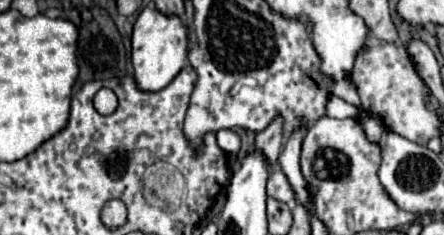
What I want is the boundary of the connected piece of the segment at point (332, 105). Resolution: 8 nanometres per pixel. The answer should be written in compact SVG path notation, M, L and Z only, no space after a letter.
M330 96L326 102L326 114L332 118L358 118L358 108L338 96Z

